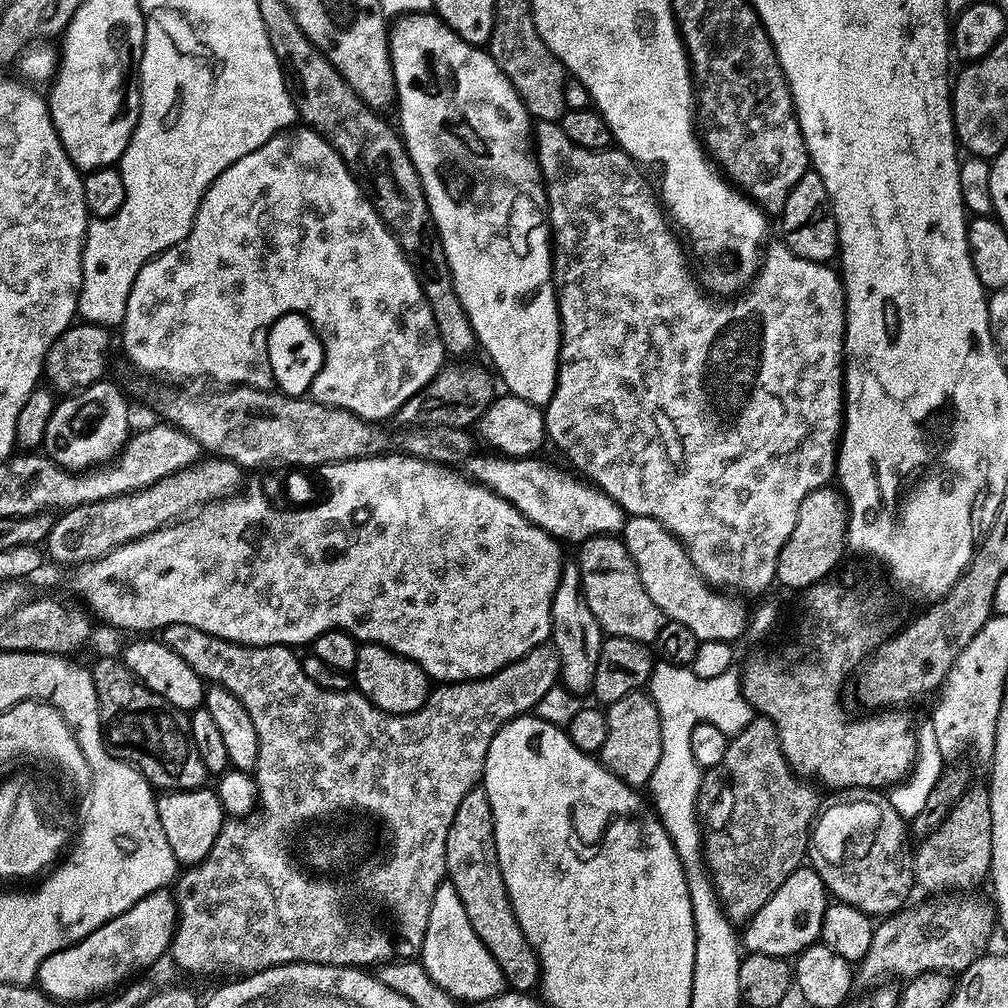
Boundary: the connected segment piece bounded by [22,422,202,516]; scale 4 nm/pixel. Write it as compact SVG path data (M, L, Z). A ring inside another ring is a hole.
M160 422L157 428L138 432L129 439L127 447L114 463L87 474L66 472L59 464L42 454L42 466L36 472L36 482L28 488L26 498L22 500L24 513L28 516L52 514L55 513L55 508L67 510L80 508L84 504L113 500L119 496L134 496L137 492L153 488L166 478L185 472L201 459L200 444L194 442L194 438L190 438L181 428L173 428L167 422Z

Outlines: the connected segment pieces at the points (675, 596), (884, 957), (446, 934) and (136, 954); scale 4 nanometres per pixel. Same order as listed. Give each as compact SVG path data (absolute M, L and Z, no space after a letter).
M633 517L625 527L622 539L639 570L646 594L664 611L669 621L690 626L701 642L731 645L750 628L750 612L736 596L723 596L723 591L709 586L692 564L689 549L663 525L650 518Z
M956 900L953 904L944 904L939 908L932 903L922 903L905 907L895 916L889 916L875 929L873 944L869 954L858 968L858 984L871 989L879 985L887 976L906 976L912 978L924 973L963 974L974 962L989 951L988 943L992 940L993 930L997 927L998 920L994 915L993 905L983 904L980 900Z
M442 890L436 896L430 910L430 926L426 930L422 963L434 983L449 992L457 1002L469 1000L472 1006L479 1006L506 991L504 975L498 962L482 938L478 938L466 914L466 906L460 900L460 893L455 890Z
M161 890L148 896L128 912L115 916L110 923L101 926L81 944L46 958L38 977L40 991L64 1005L80 1004L111 988L119 989L131 972L139 968L152 968L163 956L169 955L172 938L176 934L177 919L176 897L171 891Z

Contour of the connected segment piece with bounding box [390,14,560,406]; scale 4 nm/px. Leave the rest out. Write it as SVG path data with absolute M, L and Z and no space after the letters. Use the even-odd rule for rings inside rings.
M417 14L415 16L406 16L397 19L390 28L390 47L392 50L392 69L394 70L394 78L396 79L396 99L398 101L398 109L400 108L400 124L398 123L399 131L404 137L404 145L408 148L410 158L414 162L414 166L418 170L418 174L422 178L422 186L426 190L426 198L428 205L432 211L432 217L436 223L436 228L440 231L440 241L446 250L446 258L448 265L452 271L454 278L454 286L458 290L458 298L462 298L462 306L466 310L466 314L470 318L470 322L476 331L476 338L481 349L485 348L488 351L488 356L492 359L491 367L504 379L504 384L509 393L518 398L522 398L526 402L535 404L537 406L547 406L554 398L556 393L556 379L560 376L560 308L558 305L558 293L554 283L554 269L552 266L552 257L554 249L552 246L552 226L547 223L548 218L548 190L544 187L544 177L540 175L540 163L536 161L536 153L534 151L534 121L532 115L526 110L526 106L522 102L522 98L514 90L514 86L506 78L506 74L502 74L502 70L492 61L491 55L484 48L475 48L474 45L468 44L462 38L458 38L458 34L454 34L454 30L450 30L445 26L443 20L435 14Z

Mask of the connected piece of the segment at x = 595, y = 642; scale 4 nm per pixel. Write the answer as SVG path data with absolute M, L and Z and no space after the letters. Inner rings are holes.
M571 574L561 579L552 603L553 645L561 661L561 681L573 695L584 696L595 687L597 663L600 661L604 635L600 623L594 618L581 581Z

